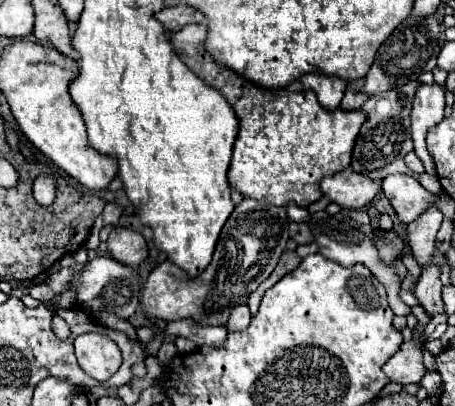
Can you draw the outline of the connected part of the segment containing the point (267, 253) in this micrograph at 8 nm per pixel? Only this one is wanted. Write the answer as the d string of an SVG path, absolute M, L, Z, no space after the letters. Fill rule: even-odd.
M244 198L224 224L214 258L200 276L188 278L186 272L182 272L170 260L162 262L148 274L140 296L142 314L164 322L190 318L202 326L224 326L234 306L246 304L248 296L274 270L288 244L288 228L284 226L288 226L286 208ZM260 234L266 234L266 238Z

